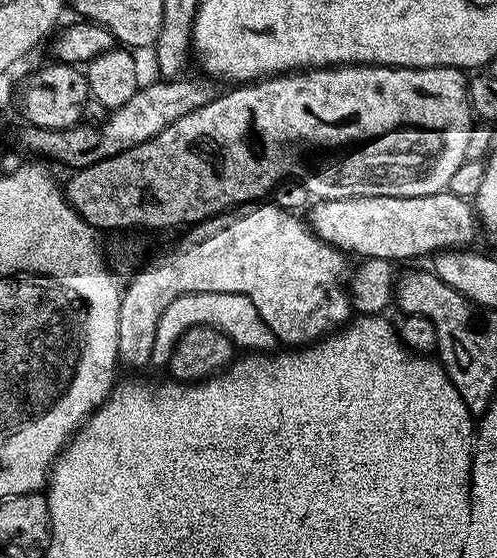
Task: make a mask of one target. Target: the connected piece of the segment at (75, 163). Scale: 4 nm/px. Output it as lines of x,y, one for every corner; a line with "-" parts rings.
197,74
194,80
185,79
186,78
161,78
158,79
158,84
149,84
146,88
145,85
138,87
135,98
131,98
131,102
112,109
112,111
108,113
106,120
101,123
80,122
74,125
73,128
67,129
43,129
25,126
25,129
17,136
17,144
25,152
34,152
34,154
37,155
34,157
45,158
41,156
50,156
51,159
58,160
61,164
66,164
69,170
86,168
95,162
103,162
107,158
123,154
143,142
155,138
160,132
167,130
167,126
179,122
179,118
187,118
187,114
191,114
195,110
207,106
219,95
218,85
204,74

